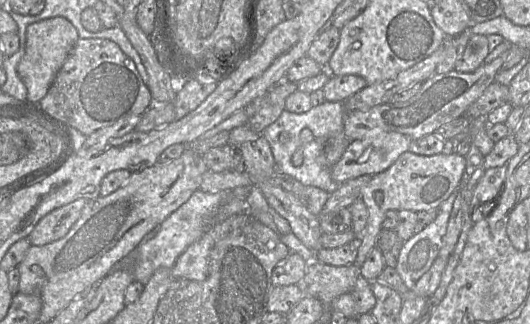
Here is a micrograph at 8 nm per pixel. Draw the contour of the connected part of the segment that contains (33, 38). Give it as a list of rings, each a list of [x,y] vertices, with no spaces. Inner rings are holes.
[[[64,17],[44,19],[28,26],[25,54],[17,65],[18,75],[27,88],[27,100],[41,101],[78,40],[77,29]]]

